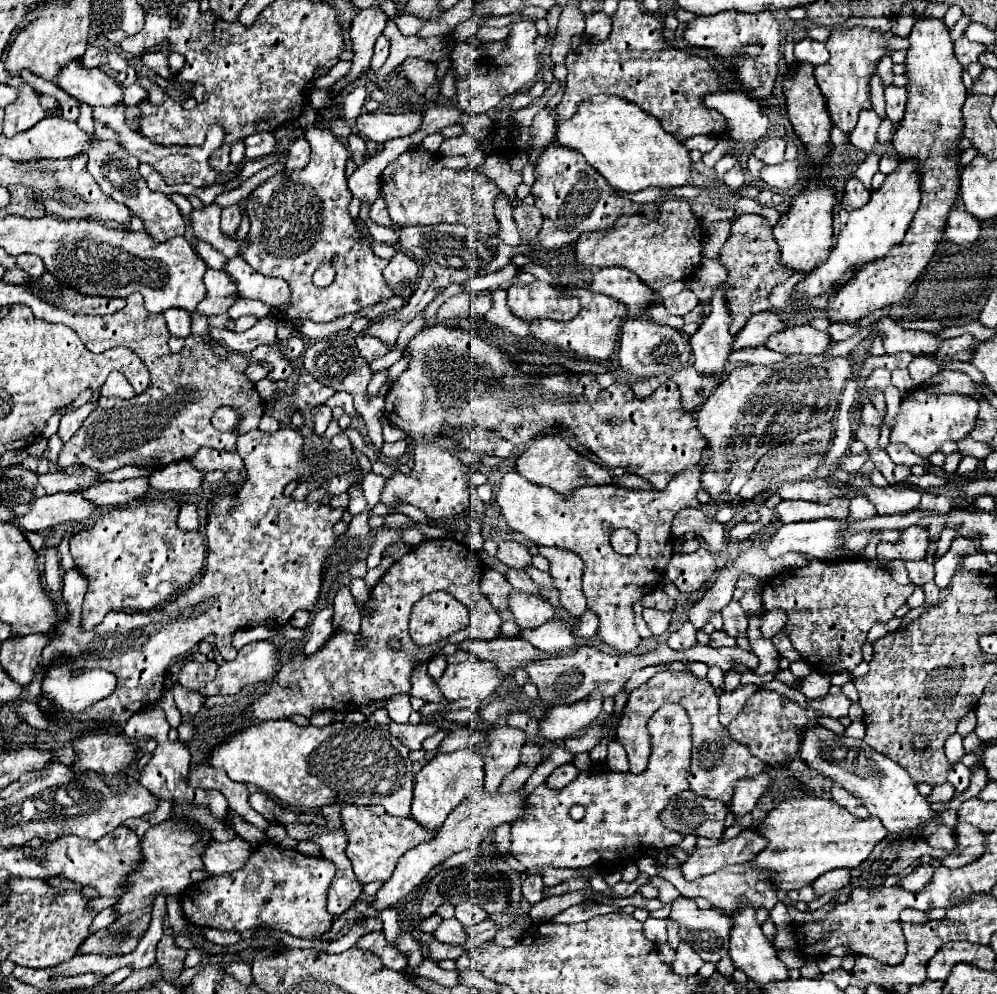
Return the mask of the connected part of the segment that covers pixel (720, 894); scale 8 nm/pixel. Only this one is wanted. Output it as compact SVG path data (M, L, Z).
M730 865L730 867L724 867L712 875L704 875L692 883L688 883L684 879L684 875L680 875L680 869L664 869L660 873L660 877L668 879L678 891L682 897L704 897L708 901L712 901L712 905L716 909L726 909L726 911L736 911L740 907L744 907L744 901L750 901L750 905L754 909L760 909L760 907L766 907L768 911L778 903L778 897L776 897L776 889L772 887L772 883L768 883L768 879L760 879L760 875L756 875L756 871L748 871L748 865Z

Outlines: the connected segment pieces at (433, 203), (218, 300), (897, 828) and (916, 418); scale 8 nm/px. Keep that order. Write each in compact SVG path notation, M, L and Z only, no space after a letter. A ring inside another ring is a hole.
M418 145L402 153L384 169L382 197L386 201L390 219L400 225L462 223L484 235L498 235L500 223L494 217L492 205L500 190L492 190L492 181L476 170L443 169L438 174L438 163L424 154L431 153ZM418 154L422 155L418 157Z
M208 269L204 275L204 285L208 289L208 295L204 297L204 301L196 309L200 315L210 317L210 315L228 313L228 309L240 297L238 289L236 289L236 281L224 271Z
M810 725L802 731L800 739L800 759L814 771L822 773L830 781L842 785L846 791L850 791L854 797L862 801L862 805L870 811L872 817L878 817L882 825L890 833L910 833L910 835L922 835L928 839L932 847L944 849L948 853L954 851L954 829L944 827L942 823L934 823L934 811L930 809L924 795L918 793L916 783L912 783L910 775L892 759L878 753L876 749L868 747L862 739L850 739L844 735L838 735L826 727ZM926 823L926 829L920 829L920 825Z
M916 389L908 397L902 399L902 407L898 417L892 423L890 441L904 443L916 455L930 457L934 451L940 449L944 441L958 441L968 435L978 417L978 401L959 394L928 393L924 389Z

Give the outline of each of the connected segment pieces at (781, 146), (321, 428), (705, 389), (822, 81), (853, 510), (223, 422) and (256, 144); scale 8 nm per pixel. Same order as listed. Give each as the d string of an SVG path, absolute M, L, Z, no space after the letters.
M776 137L776 139L762 139L760 143L756 143L752 153L764 163L774 165L774 163L784 163L784 149L786 149L786 141Z
M324 403L324 405L318 405L318 407L316 407L316 415L314 415L314 429L316 429L318 435L322 435L322 433L326 431L330 419L332 419L330 407L328 407L326 403Z
M692 367L674 373L672 381L680 389L684 411L696 411L696 407L700 407L704 403L704 399L708 399L708 395L716 387L716 383L712 383L712 379L704 379L704 375L696 375L696 371L692 371Z
M840 27L830 33L826 39L826 49L830 53L830 59L824 65L818 65L814 69L816 83L820 91L826 97L828 111L832 117L832 123L842 129L844 133L850 133L858 121L860 109L870 109L870 75L878 63L878 59L886 53L886 43L894 35L891 31L882 33L876 29L866 27Z
M858 495L858 497L852 497L852 507L850 507L850 519L866 519L866 517L872 517L876 515L872 503L864 497L864 495Z
M220 409L220 411L215 411L212 419L213 426L221 431L230 431L232 427L234 427L234 423L236 423L236 411L232 411L232 409Z
M256 133L256 135L250 135L246 141L244 141L244 147L246 147L246 157L248 159L258 159L258 157L266 157L266 155L272 155L276 151L276 139L272 133Z

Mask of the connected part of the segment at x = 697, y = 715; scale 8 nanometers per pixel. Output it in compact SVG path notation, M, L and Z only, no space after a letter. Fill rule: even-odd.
M660 671L648 683L634 689L624 707L616 739L628 753L630 771L638 773L642 769L642 733L650 715L664 703L680 703L692 721L692 765L690 765L690 789L696 795L708 799L720 799L724 803L732 801L734 787L744 777L754 777L766 769L760 759L750 755L744 743L734 741L728 729L718 721L718 695L708 679L696 677L692 671Z

